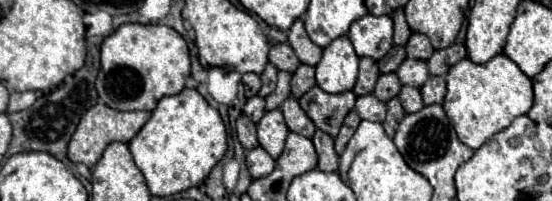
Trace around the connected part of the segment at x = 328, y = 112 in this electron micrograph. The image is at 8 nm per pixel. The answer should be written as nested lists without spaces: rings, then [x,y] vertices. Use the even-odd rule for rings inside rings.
[[[315,85],[299,99],[299,105],[311,117],[311,121],[315,123],[317,129],[335,137],[339,133],[339,127],[341,127],[345,115],[355,107],[355,99],[357,97],[353,91],[331,95],[331,93],[321,91]]]

